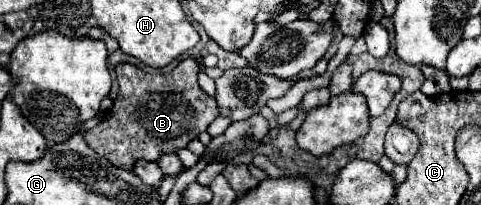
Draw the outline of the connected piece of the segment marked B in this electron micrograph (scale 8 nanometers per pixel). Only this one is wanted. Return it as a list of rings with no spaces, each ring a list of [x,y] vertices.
[[[194,58],[182,60],[172,72],[168,74],[146,74],[142,68],[132,64],[118,64],[116,66],[116,78],[118,78],[118,96],[114,100],[114,106],[110,114],[92,130],[84,130],[86,144],[96,150],[102,158],[112,162],[116,168],[132,170],[134,162],[138,160],[158,160],[162,154],[176,152],[180,148],[186,148],[190,140],[194,140],[200,132],[208,128],[208,124],[220,114],[216,100],[206,96],[202,88],[198,86],[198,74],[200,64]]]

